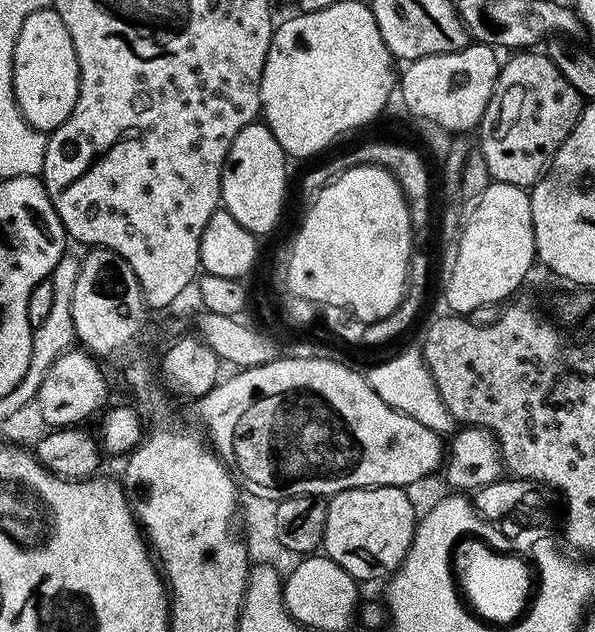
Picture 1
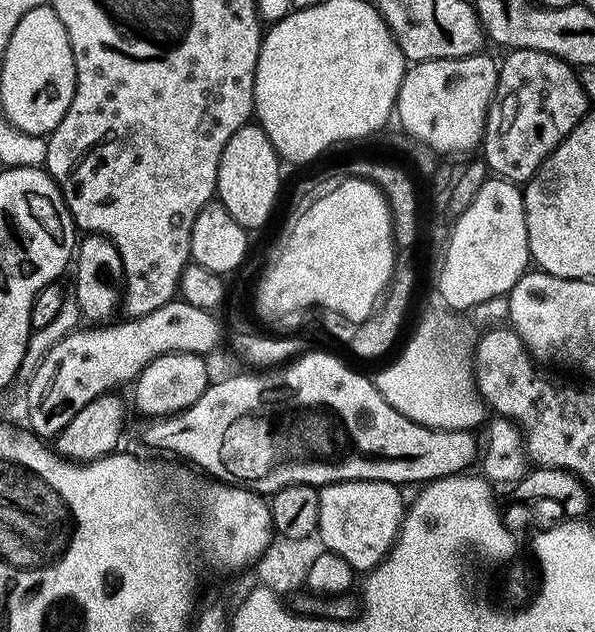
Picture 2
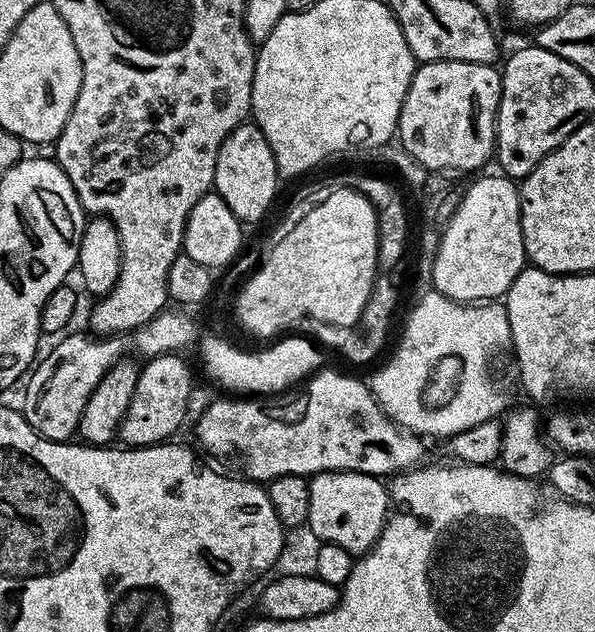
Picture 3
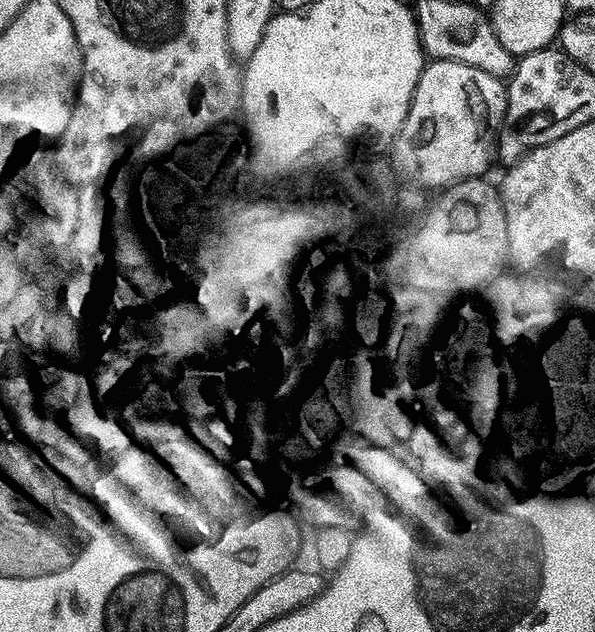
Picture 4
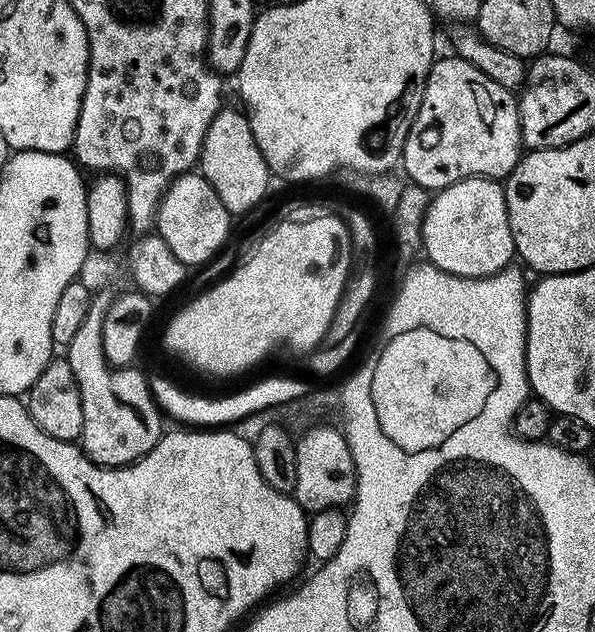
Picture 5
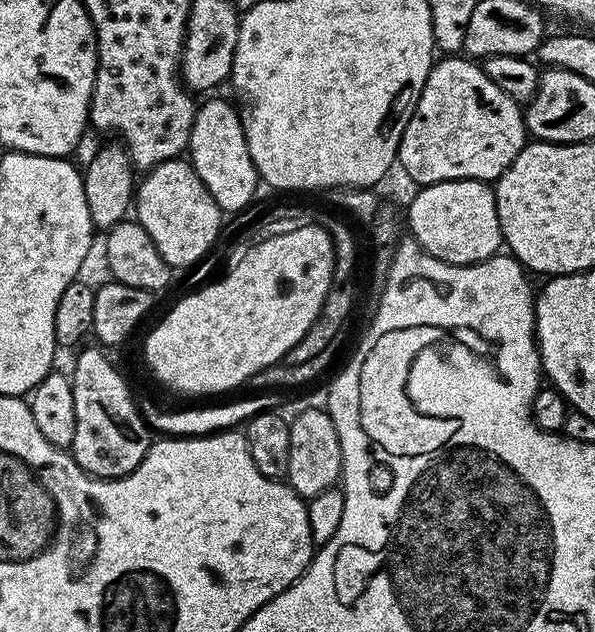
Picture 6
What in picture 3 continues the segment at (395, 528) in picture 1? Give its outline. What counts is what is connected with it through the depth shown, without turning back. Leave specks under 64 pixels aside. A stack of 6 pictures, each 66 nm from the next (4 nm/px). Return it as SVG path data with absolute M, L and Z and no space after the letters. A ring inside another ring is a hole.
M317 472L308 480L308 490L310 512L307 526L317 535L321 544L342 546L342 550L349 552L353 558L363 556L376 545L376 539L382 534L390 515L390 492L383 479L361 472Z

